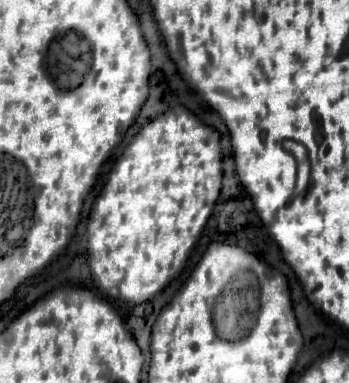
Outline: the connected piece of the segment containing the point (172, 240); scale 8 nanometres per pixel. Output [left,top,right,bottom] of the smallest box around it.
[87,106,223,306]

